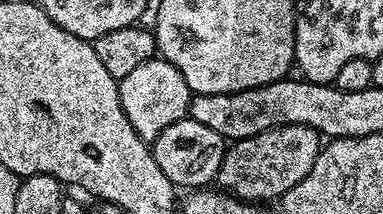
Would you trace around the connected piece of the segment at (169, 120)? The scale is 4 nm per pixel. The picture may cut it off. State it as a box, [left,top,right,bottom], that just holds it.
[118,56,193,143]

